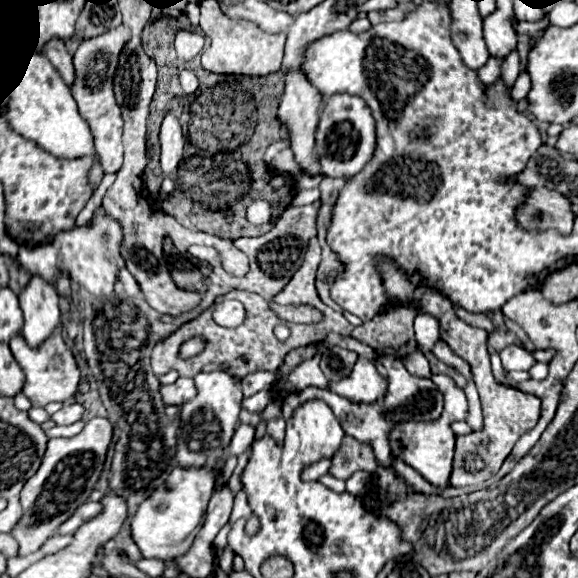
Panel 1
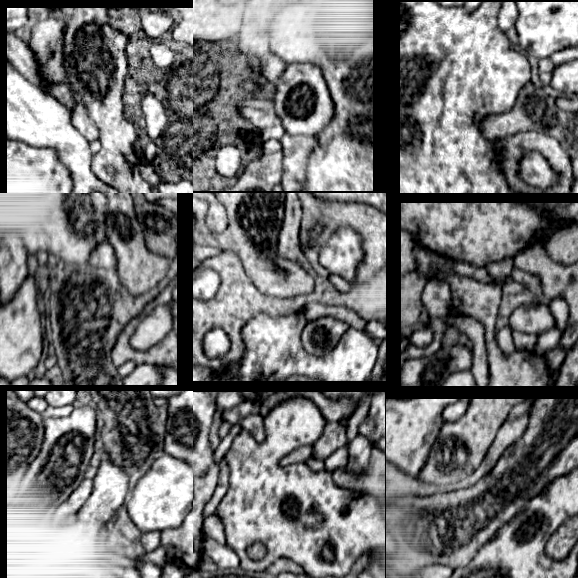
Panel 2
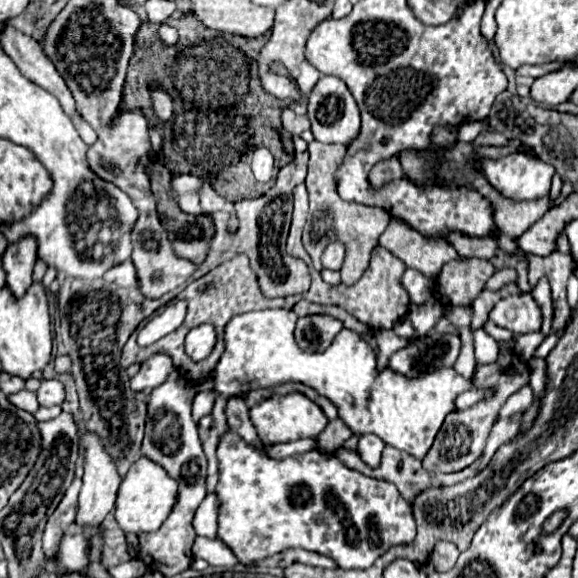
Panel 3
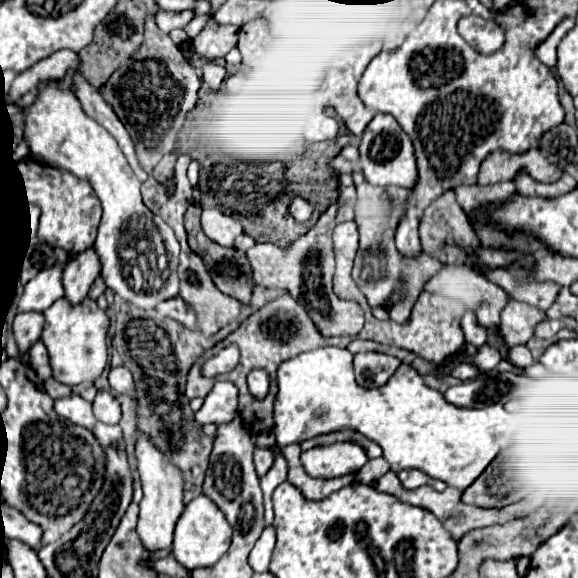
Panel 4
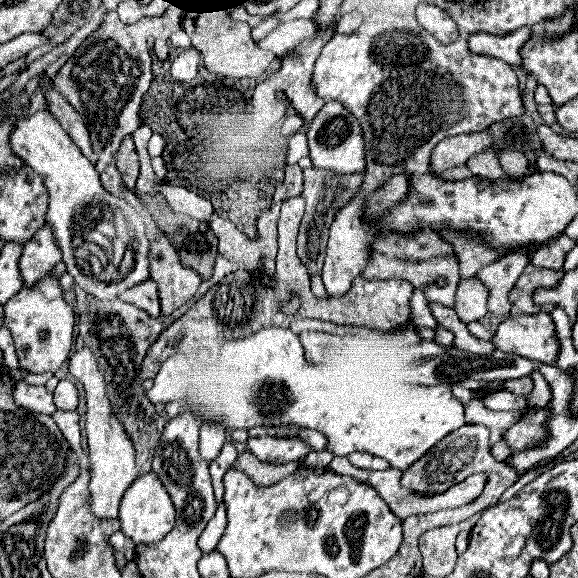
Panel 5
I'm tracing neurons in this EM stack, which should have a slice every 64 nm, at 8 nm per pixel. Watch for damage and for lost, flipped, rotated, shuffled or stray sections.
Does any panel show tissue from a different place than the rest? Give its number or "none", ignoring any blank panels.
none

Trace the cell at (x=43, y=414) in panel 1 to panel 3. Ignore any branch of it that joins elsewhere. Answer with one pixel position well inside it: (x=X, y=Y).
(x=11, y=385)

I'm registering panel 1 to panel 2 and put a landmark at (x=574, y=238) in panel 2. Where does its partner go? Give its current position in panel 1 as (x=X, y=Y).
(x=567, y=276)

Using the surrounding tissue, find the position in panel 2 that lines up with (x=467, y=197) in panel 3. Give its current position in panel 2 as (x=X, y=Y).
(x=491, y=207)

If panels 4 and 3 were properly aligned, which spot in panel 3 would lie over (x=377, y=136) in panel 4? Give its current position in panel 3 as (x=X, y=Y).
(x=327, y=98)

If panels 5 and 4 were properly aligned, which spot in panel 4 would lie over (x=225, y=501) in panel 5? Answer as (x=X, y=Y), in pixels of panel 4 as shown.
(x=277, y=516)

